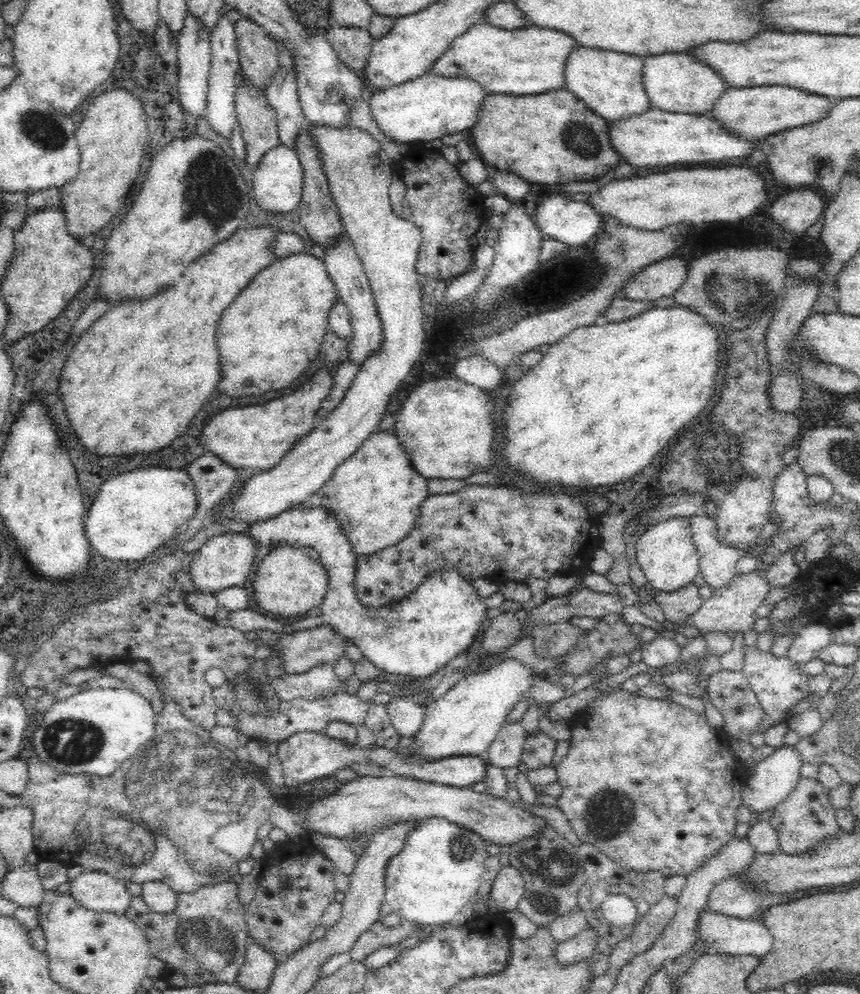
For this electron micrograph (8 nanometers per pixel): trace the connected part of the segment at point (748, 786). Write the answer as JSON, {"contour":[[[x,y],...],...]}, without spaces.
{"contour":[[[786,745],[775,748],[770,756],[758,760],[758,764],[754,764],[752,772],[749,773],[743,784],[743,805],[748,807],[751,812],[756,813],[776,807],[779,802],[788,798],[792,789],[799,783],[802,763],[803,760],[800,758],[799,752],[793,746]]]}

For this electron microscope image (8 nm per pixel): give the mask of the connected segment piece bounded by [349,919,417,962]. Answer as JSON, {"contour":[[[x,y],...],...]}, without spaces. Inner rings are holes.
{"contour":[[[402,919],[402,923],[397,927],[386,927],[382,921],[376,921],[356,940],[349,951],[351,960],[363,962],[366,956],[376,950],[397,945],[404,938],[414,935],[416,926],[414,922],[406,919]]]}

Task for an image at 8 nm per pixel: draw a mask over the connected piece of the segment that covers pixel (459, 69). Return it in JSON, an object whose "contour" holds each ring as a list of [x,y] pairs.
{"contour":[[[480,22],[455,38],[427,73],[469,78],[477,82],[488,95],[540,94],[563,88],[564,65],[576,45],[580,44],[569,34],[551,28],[532,25],[516,30],[504,30],[490,23]]]}

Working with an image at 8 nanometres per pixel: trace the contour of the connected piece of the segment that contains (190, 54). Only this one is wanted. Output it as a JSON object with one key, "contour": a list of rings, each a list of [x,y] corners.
{"contour":[[[186,12],[184,26],[177,37],[178,57],[178,102],[182,110],[186,110],[192,116],[205,117],[207,88],[211,69],[211,46],[209,41],[210,32],[194,15]]]}

